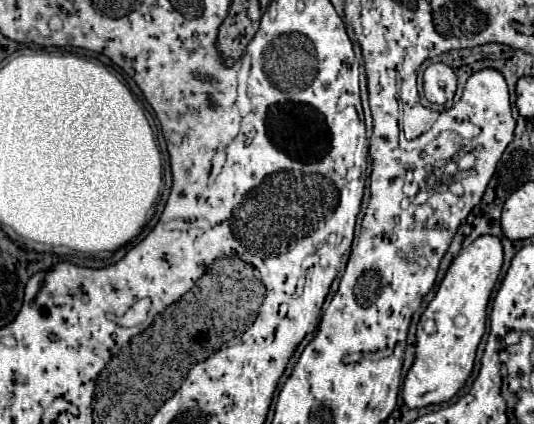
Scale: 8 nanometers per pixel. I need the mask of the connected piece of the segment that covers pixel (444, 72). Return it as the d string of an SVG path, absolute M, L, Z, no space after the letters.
M431 63L423 75L423 87L425 87L425 97L431 103L445 105L455 95L457 87L455 71L445 63Z

